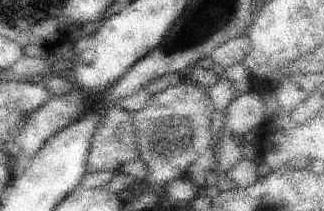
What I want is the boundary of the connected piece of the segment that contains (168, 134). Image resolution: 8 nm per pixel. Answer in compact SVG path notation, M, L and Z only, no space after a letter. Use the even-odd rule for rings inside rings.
M185 76L175 87L149 97L147 105L135 113L137 143L141 159L149 169L143 185L160 192L172 179L179 179L213 145L211 131L213 105L209 94Z

